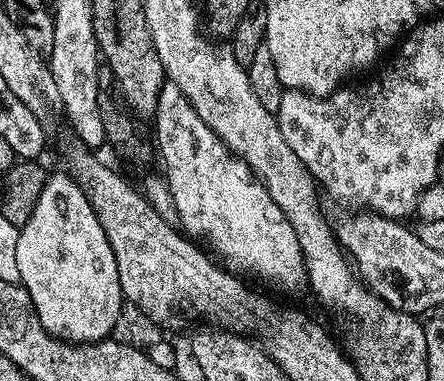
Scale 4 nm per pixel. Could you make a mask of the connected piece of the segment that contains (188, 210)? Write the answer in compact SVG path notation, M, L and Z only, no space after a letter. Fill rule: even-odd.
M165 81L161 88L154 122L156 122L156 146L160 149L161 160L164 161L162 177L167 182L176 205L179 225L193 239L205 238L209 246L207 249L225 267L241 275L257 274L268 282L284 284L288 290L294 289L299 282L303 283L306 278L304 253L300 250L298 236L290 220L286 220L282 208L278 208L278 204L270 200L270 192L266 192L262 183L252 175L252 169L237 154L228 151L224 141L204 123L198 112L194 112L182 88L178 88L172 81Z

